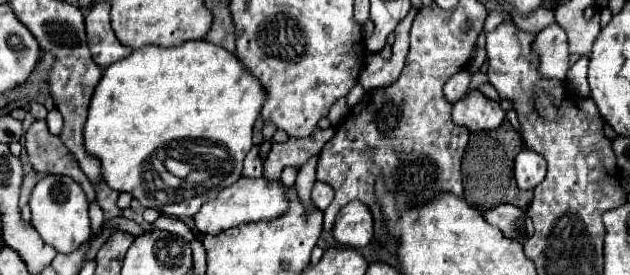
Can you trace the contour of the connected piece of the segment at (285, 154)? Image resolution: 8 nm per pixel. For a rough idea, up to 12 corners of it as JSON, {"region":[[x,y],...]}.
{"region":[[334,128],[308,138],[272,142],[264,178],[280,180],[284,166],[300,170],[322,152]]}

